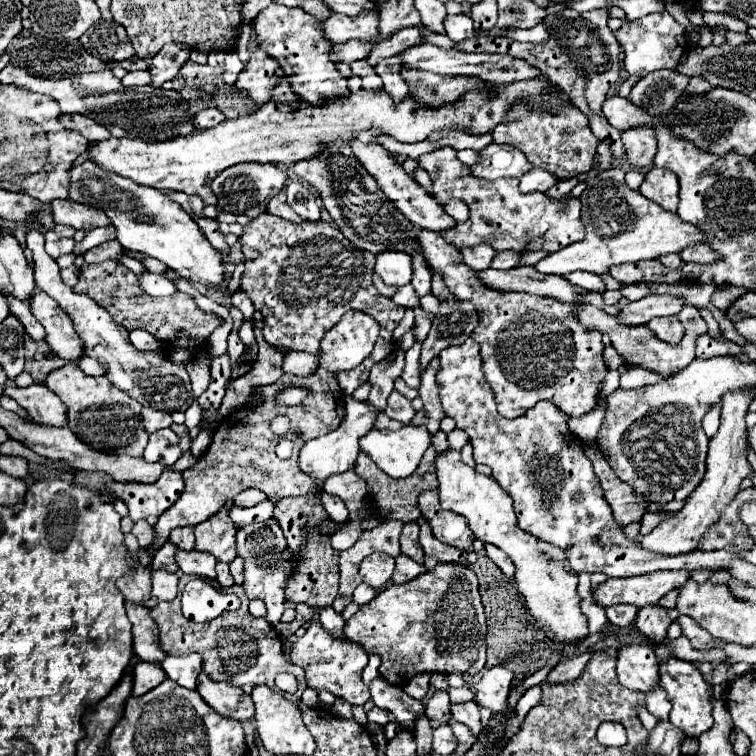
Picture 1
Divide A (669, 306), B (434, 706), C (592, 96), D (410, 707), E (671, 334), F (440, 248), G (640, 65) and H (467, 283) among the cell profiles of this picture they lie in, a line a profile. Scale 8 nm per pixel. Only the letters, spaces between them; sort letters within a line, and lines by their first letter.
A
B
C
D
E
F H
G

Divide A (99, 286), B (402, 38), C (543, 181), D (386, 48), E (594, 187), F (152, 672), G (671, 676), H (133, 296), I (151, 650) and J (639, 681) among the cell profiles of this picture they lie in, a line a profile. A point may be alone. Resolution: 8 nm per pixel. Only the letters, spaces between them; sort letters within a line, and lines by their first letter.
A H
B D
C
E
F
G
I
J

